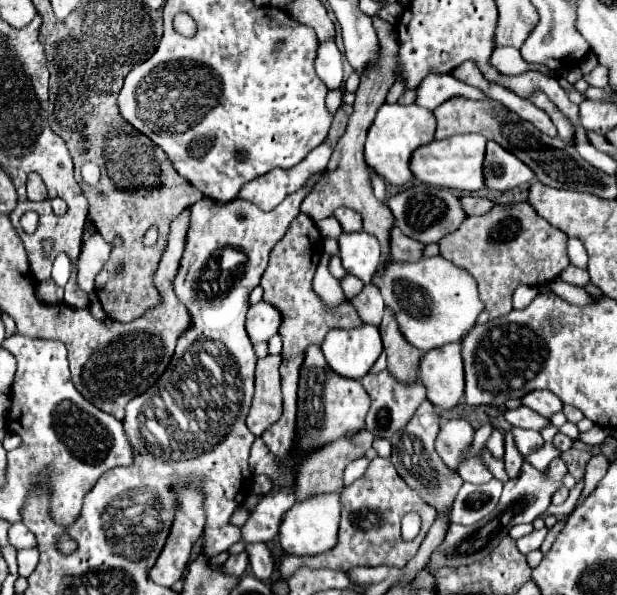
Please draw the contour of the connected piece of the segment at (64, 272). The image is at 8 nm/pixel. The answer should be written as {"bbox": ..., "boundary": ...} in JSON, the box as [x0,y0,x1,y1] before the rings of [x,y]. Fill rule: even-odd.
{"bbox":[51,253,73,287],"boundary":[[[59,253],[59,255],[55,257],[51,277],[55,279],[55,283],[57,283],[59,287],[65,287],[67,281],[69,281],[69,277],[71,277],[71,273],[73,273],[73,261],[71,261],[67,255]]]}

